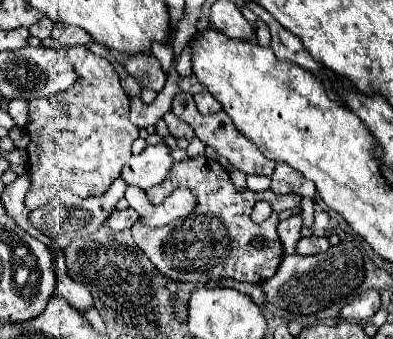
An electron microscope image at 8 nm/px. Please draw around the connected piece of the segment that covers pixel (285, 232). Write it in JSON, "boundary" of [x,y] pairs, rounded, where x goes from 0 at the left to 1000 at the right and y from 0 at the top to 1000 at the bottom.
{"boundary":[[[743,637],[743,643],[712,655],[707,702],[712,702],[728,749],[753,749],[753,714],[763,708],[763,678],[768,678],[768,643],[763,637]]]}

